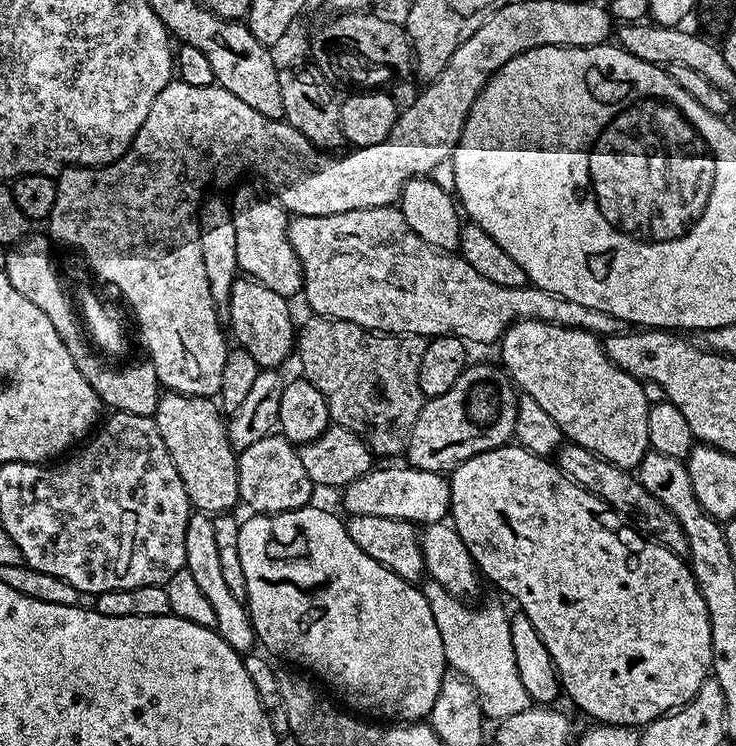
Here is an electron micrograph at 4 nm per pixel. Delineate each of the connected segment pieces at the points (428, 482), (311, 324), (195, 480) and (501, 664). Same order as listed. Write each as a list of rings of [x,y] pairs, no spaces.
[[[373,467],[362,478],[345,484],[342,489],[344,508],[348,516],[378,514],[378,518],[409,520],[417,526],[444,520],[452,507],[452,485],[447,475],[430,470]]]
[[[313,315],[312,320],[308,320],[298,332],[298,339],[294,345],[295,351],[300,352],[300,368],[303,379],[309,380],[318,390],[318,394],[322,394],[322,398],[328,400],[328,415],[332,424],[341,424],[344,428],[348,428],[351,432],[356,432],[359,436],[364,437],[368,441],[369,448],[377,457],[380,456],[396,456],[405,451],[408,446],[408,435],[414,426],[414,422],[418,418],[418,414],[422,410],[426,397],[422,394],[422,386],[418,386],[418,366],[422,366],[422,354],[426,343],[425,337],[409,336],[407,334],[381,334],[375,330],[369,330],[358,326],[354,322],[346,322],[345,320],[331,320],[328,316]]]
[[[165,391],[154,419],[162,442],[166,442],[166,450],[170,450],[174,470],[178,470],[178,478],[182,478],[189,505],[197,512],[231,513],[232,507],[240,504],[238,453],[230,446],[226,420],[217,401],[207,396],[183,396],[180,392]]]
[[[425,583],[422,591],[434,614],[438,634],[442,634],[444,659],[457,676],[464,677],[480,697],[480,708],[485,717],[503,718],[518,714],[530,706],[526,686],[518,678],[514,662],[514,646],[510,642],[508,624],[496,616],[487,616],[476,608],[467,608],[463,599],[452,596],[441,584]]]

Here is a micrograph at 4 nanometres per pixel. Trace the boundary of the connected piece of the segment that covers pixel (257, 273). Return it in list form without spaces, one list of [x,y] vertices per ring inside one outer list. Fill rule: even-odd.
[[[240,188],[230,196],[240,272],[247,279],[262,282],[266,290],[274,290],[279,296],[299,297],[304,287],[304,275],[298,254],[294,254],[294,246],[290,246],[289,213],[275,198],[264,196],[259,196],[252,188]]]

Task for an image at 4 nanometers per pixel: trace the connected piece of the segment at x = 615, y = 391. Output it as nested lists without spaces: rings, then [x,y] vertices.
[[[519,320],[504,331],[498,341],[500,360],[509,380],[523,395],[534,398],[571,443],[586,446],[606,462],[625,470],[634,470],[650,451],[648,443],[648,404],[641,381],[626,374],[604,352],[601,337],[593,332],[558,326],[541,320]]]

